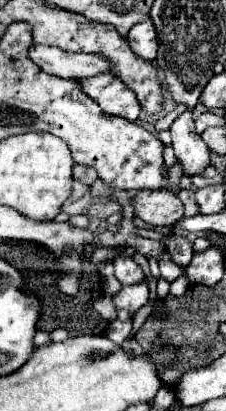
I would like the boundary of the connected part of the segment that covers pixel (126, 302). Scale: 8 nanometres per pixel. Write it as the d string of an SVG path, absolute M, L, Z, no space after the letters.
M147 277L137 283L137 285L129 285L129 287L123 287L121 293L117 297L113 297L113 303L115 307L121 307L121 309L127 309L129 313L135 313L137 309L141 309L145 303L149 301L149 287L147 287Z

